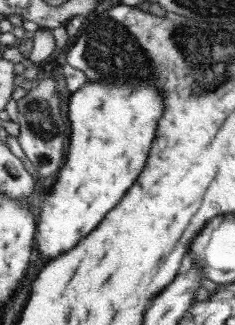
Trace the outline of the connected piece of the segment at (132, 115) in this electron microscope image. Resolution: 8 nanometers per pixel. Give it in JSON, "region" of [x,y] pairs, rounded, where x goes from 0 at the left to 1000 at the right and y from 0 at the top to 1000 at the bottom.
{"region":[[[374,243],[366,258],[294,302],[302,440],[281,508],[191,606],[162,680],[162,763],[200,809],[277,785],[362,726],[409,711],[451,662],[502,634],[634,502],[634,474],[668,425],[677,378],[702,348],[702,289],[647,249],[579,243],[549,255],[455,255]]]}

